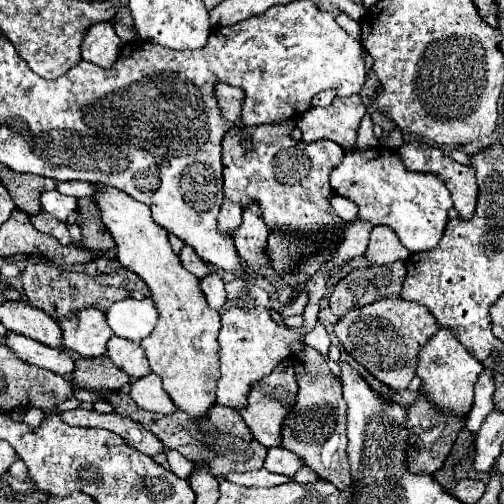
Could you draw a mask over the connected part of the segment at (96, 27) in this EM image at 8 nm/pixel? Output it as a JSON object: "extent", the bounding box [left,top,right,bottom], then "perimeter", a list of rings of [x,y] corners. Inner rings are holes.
{"extent":[82,23,122,69],"perimeter":[[[94,23],[82,41],[82,59],[110,69],[122,49],[122,39],[114,33],[112,23]]]}

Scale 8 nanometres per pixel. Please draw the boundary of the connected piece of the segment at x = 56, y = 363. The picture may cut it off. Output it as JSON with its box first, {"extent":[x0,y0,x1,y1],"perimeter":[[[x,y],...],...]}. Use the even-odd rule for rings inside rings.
{"extent":[4,331,74,377],"perimeter":[[[8,331],[4,345],[8,349],[12,349],[16,353],[16,357],[22,359],[24,363],[48,369],[56,375],[68,377],[74,371],[74,357],[70,353],[46,347],[34,339],[24,337],[24,335],[16,335],[16,333]]]}

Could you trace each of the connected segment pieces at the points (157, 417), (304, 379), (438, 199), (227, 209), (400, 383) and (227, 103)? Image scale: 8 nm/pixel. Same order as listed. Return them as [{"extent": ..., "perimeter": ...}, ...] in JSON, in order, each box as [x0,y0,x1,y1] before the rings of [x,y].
[{"extent":[108,393,268,477],"perimeter":[[[114,393],[108,397],[108,401],[116,409],[116,413],[128,415],[130,419],[142,423],[148,431],[152,431],[164,443],[166,449],[176,449],[194,463],[202,461],[204,465],[210,467],[210,471],[216,477],[226,477],[232,471],[236,471],[236,473],[256,471],[262,467],[262,463],[268,455],[268,449],[254,439],[250,427],[244,423],[244,419],[238,415],[238,411],[232,411],[228,407],[214,405],[204,419],[192,421],[192,419],[188,419],[188,415],[184,415],[184,411],[174,411],[170,415],[144,411],[142,407],[136,407],[136,403],[130,399],[130,395],[124,395],[124,393]]]},{"extent":[282,347,350,491],"perimeter":[[[306,347],[296,359],[296,373],[300,391],[296,405],[288,415],[282,431],[282,447],[298,453],[306,467],[314,469],[322,479],[334,483],[340,491],[350,487],[350,467],[346,459],[346,415],[348,407],[342,397],[342,385],[338,377],[328,369],[320,351]]]},{"extent":[332,147,452,249],"perimeter":[[[376,147],[376,149],[366,149],[366,151],[348,151],[338,169],[332,173],[332,189],[354,201],[360,209],[360,219],[370,221],[374,227],[376,225],[388,225],[402,241],[406,249],[434,249],[438,241],[442,239],[444,227],[448,223],[448,209],[452,207],[452,197],[446,187],[446,181],[432,173],[412,173],[406,171],[402,165],[400,157],[386,147]]]},{"extent":[218,199,242,239],"perimeter":[[[224,199],[222,209],[218,213],[218,229],[234,239],[236,231],[240,229],[240,223],[242,223],[242,207],[236,203],[228,203],[228,199]]]},{"extent":[334,299,440,389],"perimeter":[[[380,299],[368,307],[350,311],[334,327],[336,337],[344,343],[344,349],[362,363],[378,381],[394,387],[406,389],[416,375],[418,353],[422,347],[440,331],[436,317],[418,303],[404,299]]]},{"extent":[214,83,244,129],"perimeter":[[[218,83],[216,85],[216,91],[214,91],[218,103],[220,103],[220,109],[224,113],[224,117],[236,125],[236,129],[240,129],[242,125],[238,125],[238,119],[240,119],[240,103],[242,103],[242,97],[244,97],[244,91],[236,89],[236,87],[230,87],[226,83]]]}]

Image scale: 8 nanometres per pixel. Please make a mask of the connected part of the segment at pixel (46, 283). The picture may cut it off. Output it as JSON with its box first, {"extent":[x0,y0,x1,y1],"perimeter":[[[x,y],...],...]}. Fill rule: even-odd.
{"extent":[22,263,130,321],"perimeter":[[[38,263],[38,265],[26,265],[22,269],[22,289],[24,289],[24,295],[26,295],[26,301],[36,307],[36,309],[42,309],[44,313],[48,313],[50,317],[54,317],[56,321],[58,319],[66,319],[70,315],[74,315],[76,311],[84,309],[84,307],[92,307],[96,305],[98,301],[120,301],[124,297],[130,297],[126,289],[118,289],[118,287],[104,287],[100,283],[96,283],[94,279],[90,279],[88,275],[84,273],[78,273],[78,271],[68,271],[68,269],[60,269],[60,267],[54,267],[54,265],[44,265],[44,263]]]}

